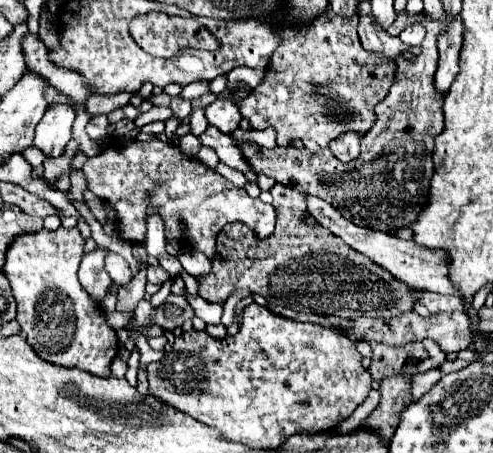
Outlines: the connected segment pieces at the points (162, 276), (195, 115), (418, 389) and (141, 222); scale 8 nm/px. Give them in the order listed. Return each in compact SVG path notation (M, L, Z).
M149 266L149 268L147 268L147 282L149 282L149 284L159 286L159 284L163 284L167 278L171 278L171 276L169 276L161 266L157 266L157 268L155 268L155 266Z
M195 108L193 112L191 112L191 116L189 116L189 124L191 124L191 132L195 134L195 136L199 136L205 128L207 128L207 120L205 120L205 108Z
M429 370L425 374L415 374L411 378L411 396L413 400L419 400L427 390L433 388L433 384L441 378L441 372L439 370Z
M109 138L105 148L97 156L89 158L82 170L87 178L89 190L113 208L115 218L117 218L119 236L133 244L141 244L145 240L145 232L147 232L145 224L147 224L149 208L159 210L159 216L163 218L163 224L165 224L165 236L175 238L183 246L193 246L193 248L201 250L209 260L221 260L215 250L215 238L217 238L219 230L225 226L225 222L243 220L257 234L259 240L267 240L275 230L273 206L263 204L259 198L251 198L243 188L229 184L213 168L201 164L197 158L185 156L175 144L167 144L161 140L157 140L157 144L145 144L145 142L137 142L137 140Z

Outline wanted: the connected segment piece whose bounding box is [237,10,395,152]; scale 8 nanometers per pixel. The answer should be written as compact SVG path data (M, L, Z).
M333 10L317 18L309 32L297 32L293 22L289 22L289 26L281 30L283 42L277 48L277 56L273 56L269 62L265 80L245 100L237 100L243 118L247 118L255 130L273 126L277 130L277 144L287 146L293 144L293 140L301 140L311 152L325 150L327 144L341 132L355 130L365 134L365 130L369 130L375 120L373 106L387 96L393 84L395 66L385 66L385 62L377 62L373 54L365 54L357 36L357 22L357 16L343 20Z

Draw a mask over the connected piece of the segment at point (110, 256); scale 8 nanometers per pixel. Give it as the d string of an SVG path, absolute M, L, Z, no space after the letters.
M107 250L107 256L105 256L105 270L117 286L125 286L133 278L129 272L129 264L123 260L123 256L119 256L111 250Z

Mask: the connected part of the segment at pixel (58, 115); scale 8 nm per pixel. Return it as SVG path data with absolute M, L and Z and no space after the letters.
M53 104L41 118L35 130L33 144L49 156L61 156L67 142L71 140L71 126L75 110L69 104Z

